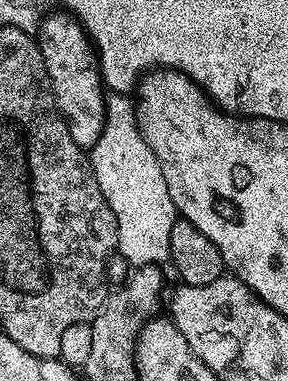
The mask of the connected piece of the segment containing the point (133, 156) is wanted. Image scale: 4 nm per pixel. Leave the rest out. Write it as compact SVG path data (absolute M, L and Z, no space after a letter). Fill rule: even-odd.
M111 92L104 97L106 102L104 126L96 144L89 149L91 169L97 178L97 186L101 190L101 194L105 194L105 202L109 202L109 206L117 218L118 255L120 252L131 263L131 266L144 264L163 266L171 259L169 234L173 231L177 219L175 203L169 194L169 186L165 186L165 174L161 170L161 162L157 158L157 154L153 154L153 150L149 150L149 142L145 142L139 129L135 103L126 96L128 95L123 92Z

